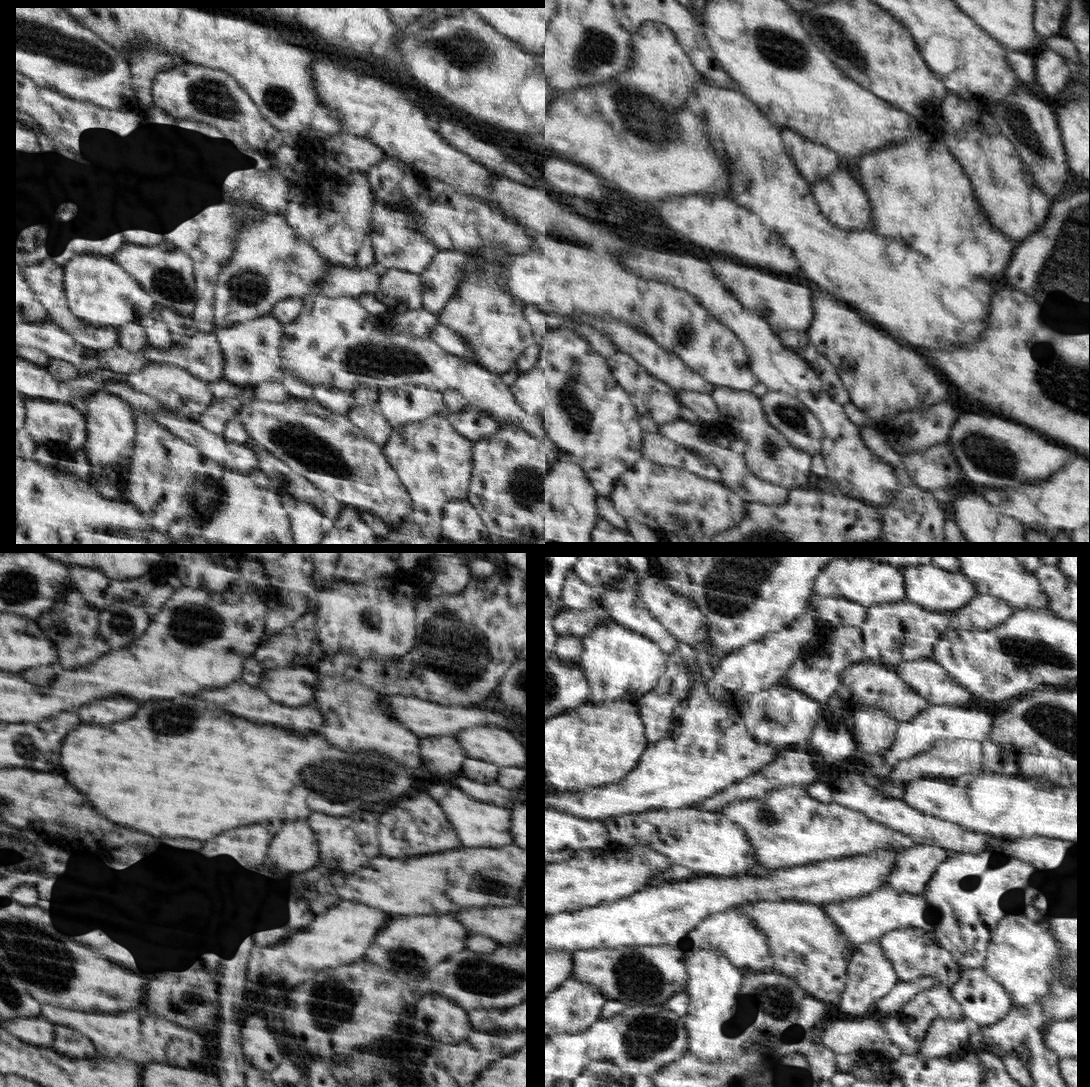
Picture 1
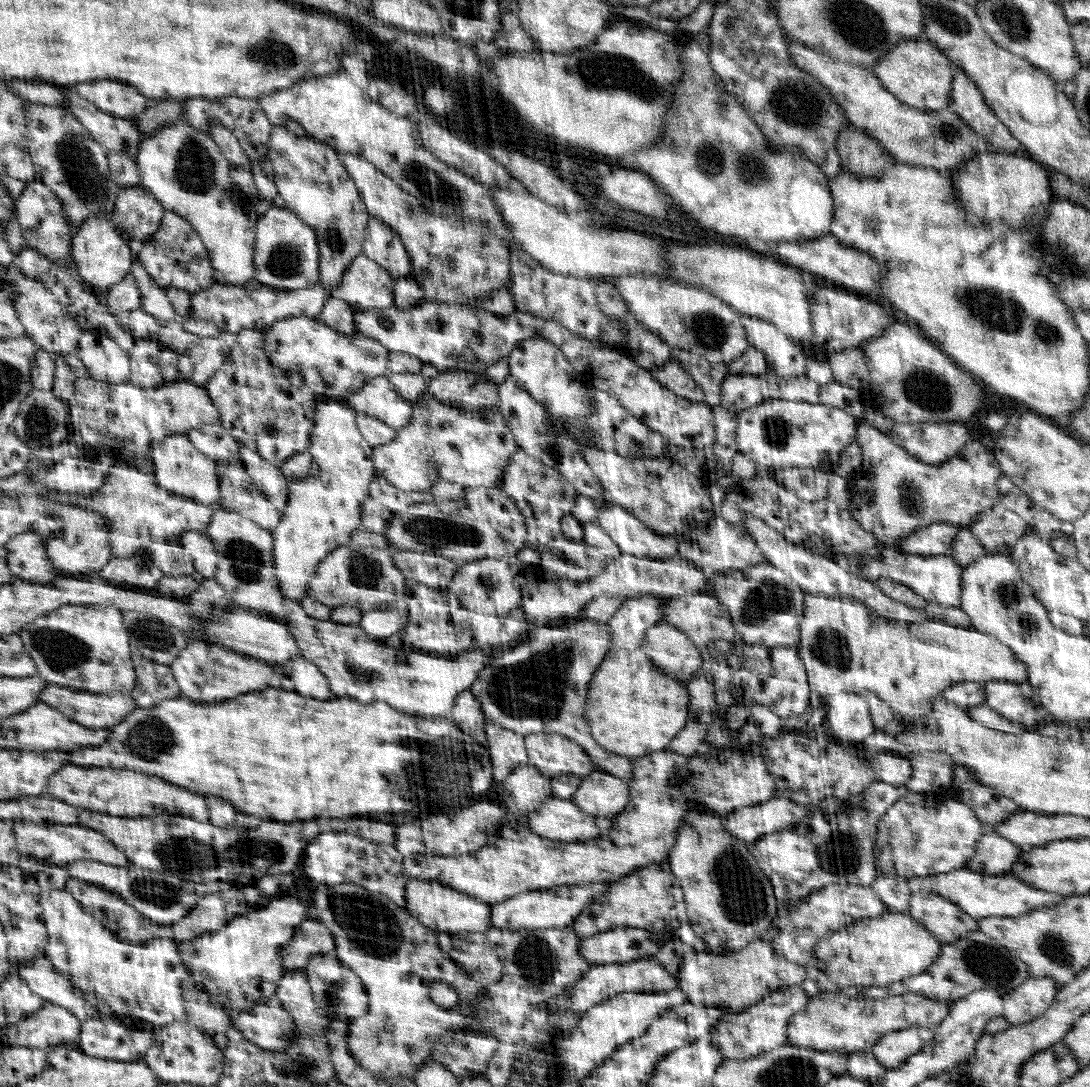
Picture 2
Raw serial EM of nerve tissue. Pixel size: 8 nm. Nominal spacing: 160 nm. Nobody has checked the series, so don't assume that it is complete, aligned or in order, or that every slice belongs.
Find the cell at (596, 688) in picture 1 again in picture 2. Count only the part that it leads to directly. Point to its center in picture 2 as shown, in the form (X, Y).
(676, 655)

